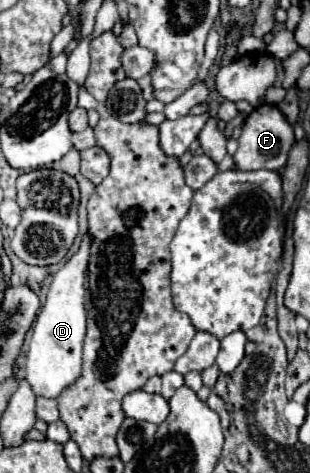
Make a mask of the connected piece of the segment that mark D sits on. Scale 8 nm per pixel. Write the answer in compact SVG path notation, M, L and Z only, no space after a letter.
M91 233L83 235L81 247L77 253L67 259L67 263L53 275L45 307L41 309L37 323L33 327L33 337L27 351L27 381L33 387L35 395L59 397L59 393L73 383L81 373L81 347L85 338L85 283L87 283L87 263Z

